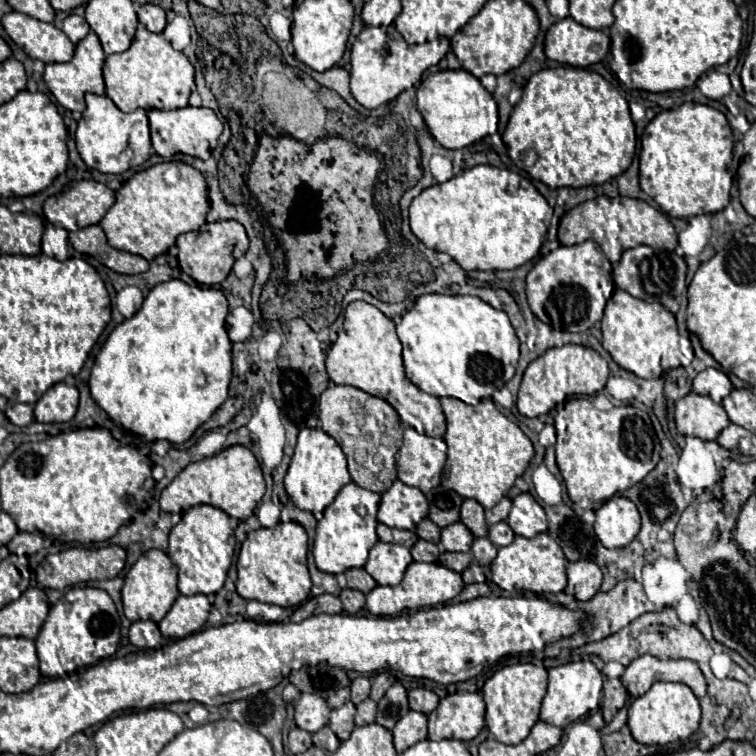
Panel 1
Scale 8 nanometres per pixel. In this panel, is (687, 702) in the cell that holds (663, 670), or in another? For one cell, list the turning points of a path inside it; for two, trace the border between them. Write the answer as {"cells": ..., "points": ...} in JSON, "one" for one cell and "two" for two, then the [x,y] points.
{"cells":"two","points":[[630,700],[643,696],[659,681],[686,684],[699,699]]}

